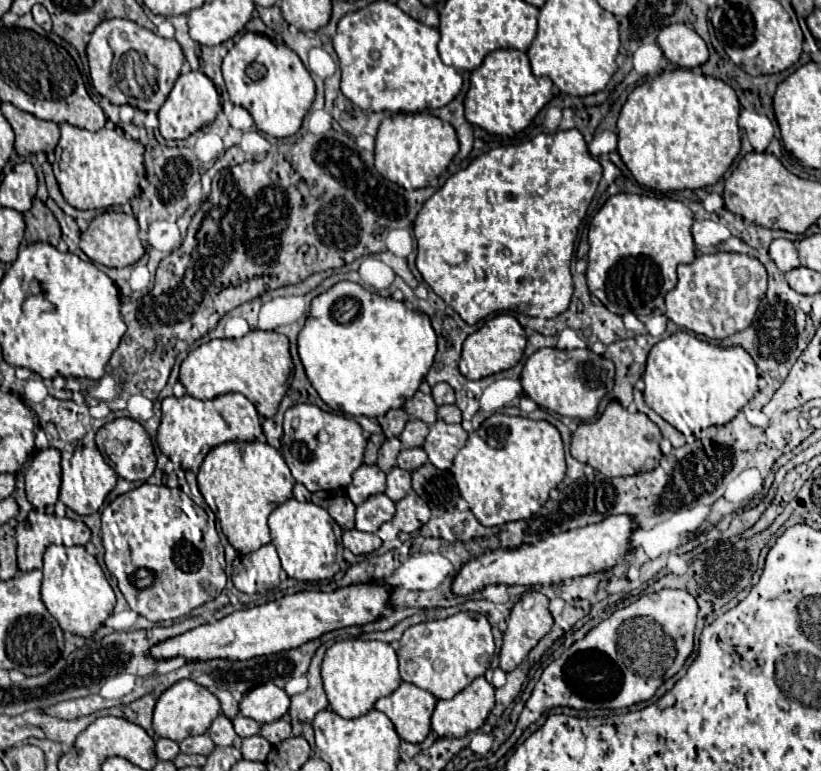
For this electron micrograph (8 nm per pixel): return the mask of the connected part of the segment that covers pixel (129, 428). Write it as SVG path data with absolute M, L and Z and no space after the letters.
M116 418L116 420L108 422L104 428L100 428L100 432L96 434L96 446L108 458L108 462L114 466L116 474L124 480L146 482L156 468L156 456L154 456L150 436L142 428L142 424L138 424L132 418Z

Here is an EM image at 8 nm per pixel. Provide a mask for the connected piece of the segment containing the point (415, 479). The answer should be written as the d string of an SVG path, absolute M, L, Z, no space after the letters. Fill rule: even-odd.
M430 462L420 466L416 472L412 472L412 486L414 492L434 510L454 510L456 502L460 500L460 492L456 488L456 482L450 472L434 468Z

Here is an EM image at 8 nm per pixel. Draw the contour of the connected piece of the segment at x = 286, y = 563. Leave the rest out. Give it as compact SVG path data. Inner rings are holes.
M296 498L280 504L268 518L272 544L278 550L282 560L282 568L290 578L316 582L332 578L340 570L340 562L344 546L342 546L342 528L334 522L334 518L320 506L312 502L298 502Z

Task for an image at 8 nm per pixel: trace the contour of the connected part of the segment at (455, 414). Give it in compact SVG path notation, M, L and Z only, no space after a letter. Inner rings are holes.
M440 406L438 408L438 418L448 422L448 424L460 424L462 422L462 414L456 406Z

